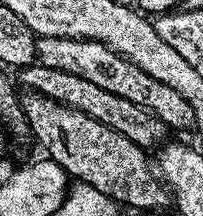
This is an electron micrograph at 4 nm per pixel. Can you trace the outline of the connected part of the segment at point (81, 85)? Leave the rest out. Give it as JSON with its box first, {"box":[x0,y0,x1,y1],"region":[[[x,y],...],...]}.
{"box":[20,65,167,149],"region":[[[34,65],[31,67],[20,68],[21,83],[32,94],[51,97],[71,109],[79,109],[87,113],[87,117],[95,117],[95,121],[103,121],[115,133],[123,133],[135,145],[146,149],[157,149],[166,142],[167,128],[164,121],[151,109],[143,109],[143,105],[135,105],[135,101],[127,101],[127,97],[115,97],[115,93],[107,93],[107,89],[99,89],[92,81],[87,81],[84,77],[79,77],[75,73],[63,73],[63,69],[51,69]]]}

